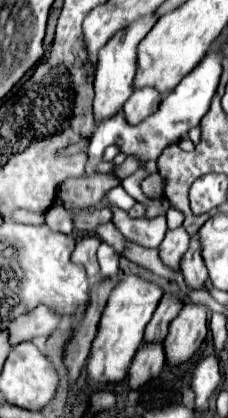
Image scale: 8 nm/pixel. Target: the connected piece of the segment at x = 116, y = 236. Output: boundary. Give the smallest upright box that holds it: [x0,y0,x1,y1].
[96,222,126,256]

